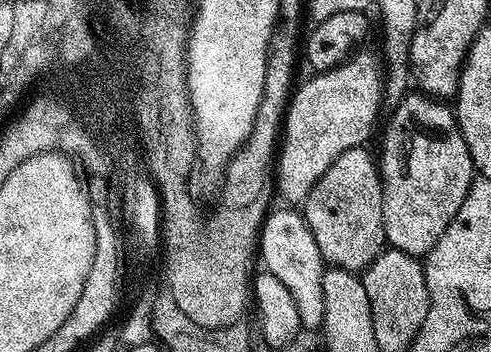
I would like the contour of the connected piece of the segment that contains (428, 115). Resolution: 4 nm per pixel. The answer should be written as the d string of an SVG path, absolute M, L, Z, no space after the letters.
M410 93L398 107L392 108L390 115L393 116L385 127L385 152L379 155L385 238L392 250L424 257L439 237L443 237L443 229L451 225L455 213L459 213L459 205L463 205L475 178L473 159L457 128L454 108L448 102L438 101L424 93Z

